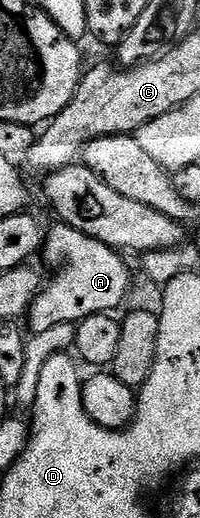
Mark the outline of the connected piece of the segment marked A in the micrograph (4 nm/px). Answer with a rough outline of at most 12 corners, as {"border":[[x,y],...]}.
{"border":[[70,225],[47,229],[60,268],[26,324],[33,333],[115,313],[132,276],[125,257]]}

